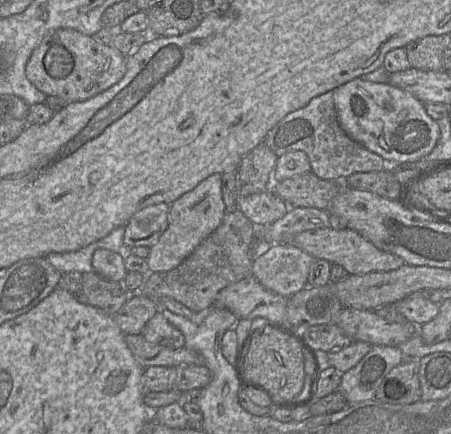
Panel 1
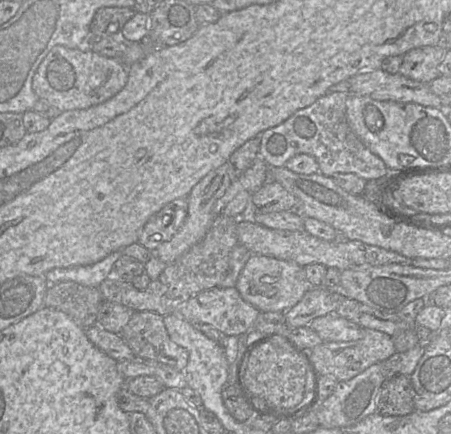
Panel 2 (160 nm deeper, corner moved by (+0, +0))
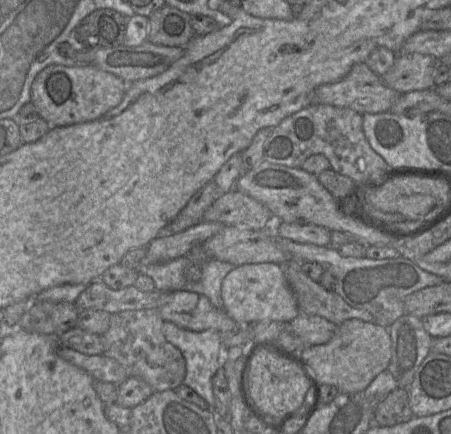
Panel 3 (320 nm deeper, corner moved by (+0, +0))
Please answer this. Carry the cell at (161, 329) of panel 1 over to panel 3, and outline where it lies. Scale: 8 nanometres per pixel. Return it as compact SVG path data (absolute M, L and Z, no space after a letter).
M155 309L126 310L111 314L110 326L101 335L104 346L103 355L117 360L127 371L129 377L138 377L148 383L154 392L174 390L183 383L186 374L186 362L178 348L169 343L163 332L164 320Z

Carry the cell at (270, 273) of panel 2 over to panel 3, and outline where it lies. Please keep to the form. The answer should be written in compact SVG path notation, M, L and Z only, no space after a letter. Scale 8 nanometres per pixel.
M253 263L234 267L222 281L221 297L223 310L239 325L266 320L289 324L300 314L282 267L276 263Z

